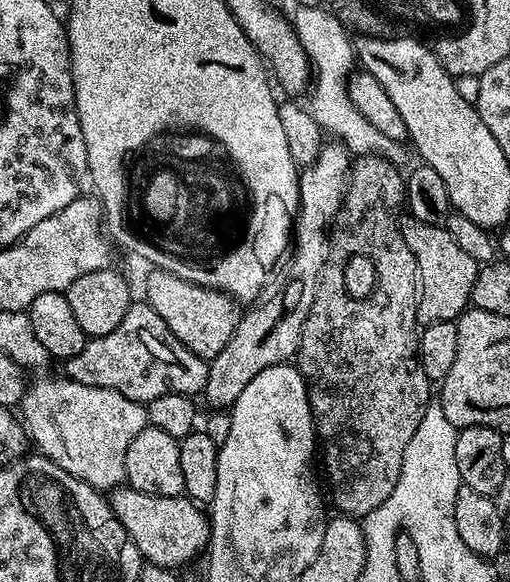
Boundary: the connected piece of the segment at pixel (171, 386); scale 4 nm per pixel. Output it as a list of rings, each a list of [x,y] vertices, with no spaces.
[[[134,302],[131,303],[128,314],[124,314],[120,326],[116,326],[116,330],[112,330],[112,334],[87,339],[84,350],[80,350],[80,354],[65,361],[64,368],[66,368],[64,369],[65,375],[69,379],[80,382],[84,386],[116,390],[120,394],[124,394],[124,398],[148,402],[152,398],[160,398],[160,394],[184,394],[194,398],[197,397],[197,392],[198,395],[205,393],[210,365],[196,354],[192,354],[192,350],[188,350],[188,346],[184,346],[178,341],[176,334],[172,334],[172,330],[168,330],[164,318],[160,318],[160,314],[156,314],[156,310],[152,310],[150,304]]]

